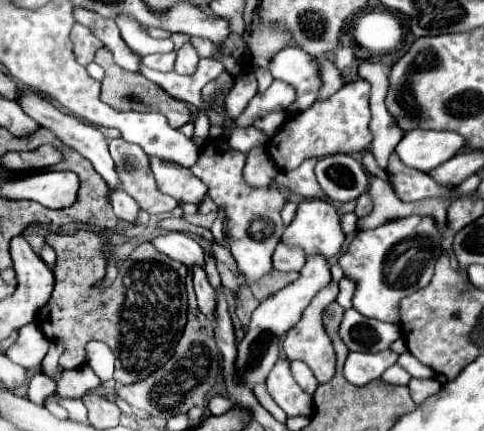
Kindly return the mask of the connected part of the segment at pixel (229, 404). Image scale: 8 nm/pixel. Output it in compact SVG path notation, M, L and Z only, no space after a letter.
M215 395L215 397L211 397L209 399L209 411L211 411L211 415L223 415L225 411L231 411L233 407L235 407L235 403L231 401L231 399L227 399L227 397L221 397L221 395Z

